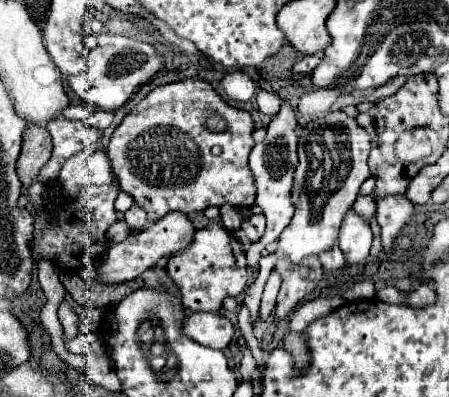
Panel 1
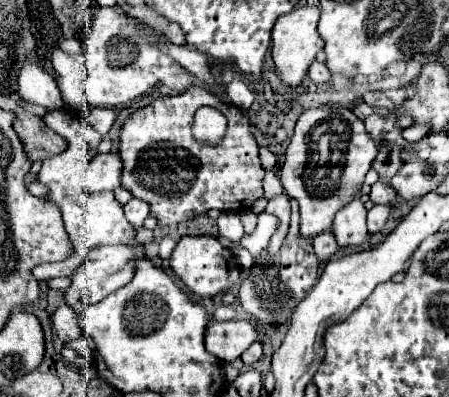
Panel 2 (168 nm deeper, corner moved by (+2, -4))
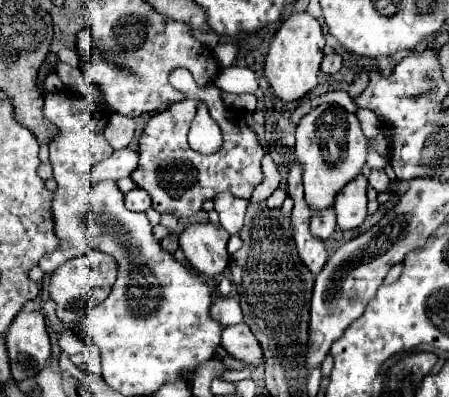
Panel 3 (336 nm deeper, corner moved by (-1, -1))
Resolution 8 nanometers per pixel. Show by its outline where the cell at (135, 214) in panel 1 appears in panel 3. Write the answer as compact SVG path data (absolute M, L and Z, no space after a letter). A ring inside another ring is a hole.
M134 188L132 192L128 192L124 196L124 200L126 200L126 208L132 210L132 212L146 212L152 206L148 192L142 190L142 188Z

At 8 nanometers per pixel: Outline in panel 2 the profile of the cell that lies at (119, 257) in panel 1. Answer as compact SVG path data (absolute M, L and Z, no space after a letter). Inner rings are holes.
M125 245L93 247L89 251L89 255L85 257L85 261L81 263L81 267L71 275L71 285L63 293L65 303L75 313L81 313L81 311L85 311L85 307L105 299L109 293L113 293L115 289L129 283L129 279L133 277L133 267L135 267L135 261L137 261L139 253L145 253L145 245L141 245L141 247L125 247Z

